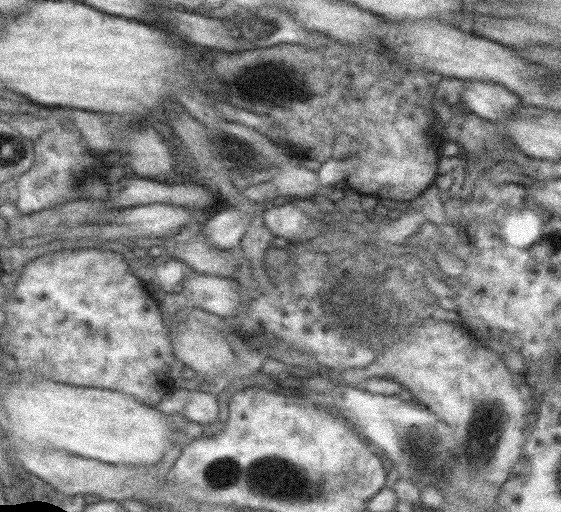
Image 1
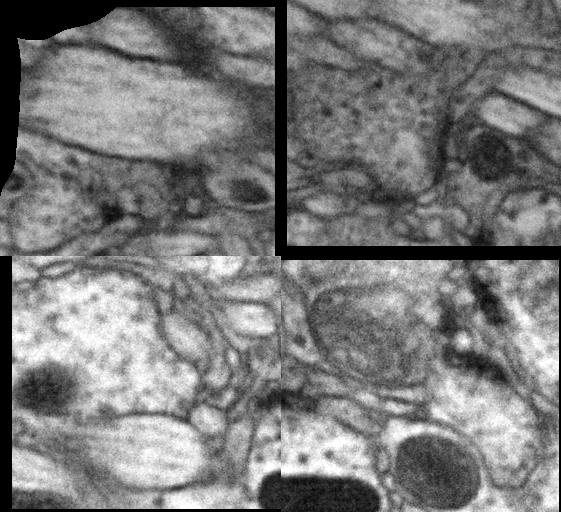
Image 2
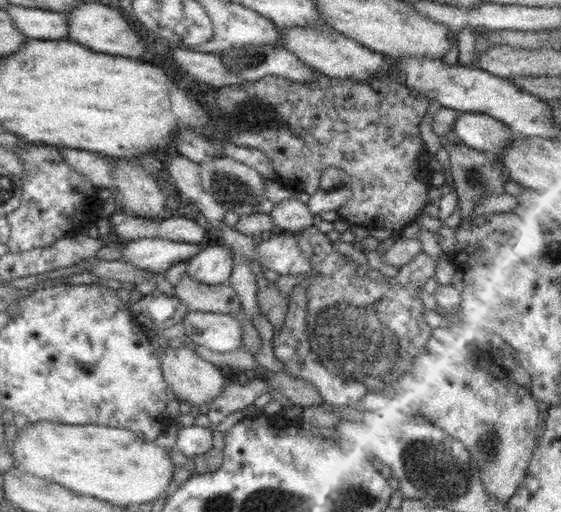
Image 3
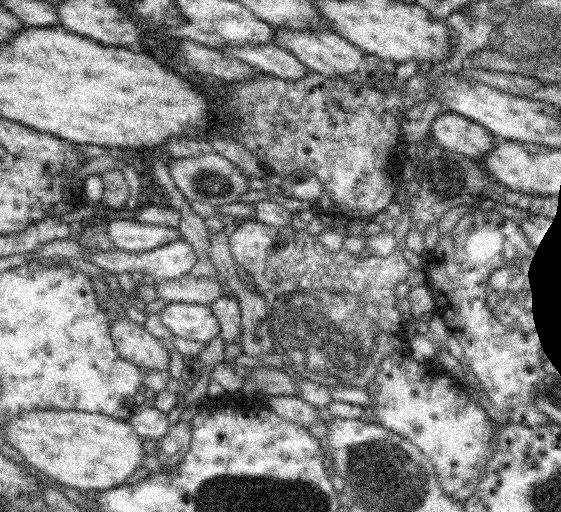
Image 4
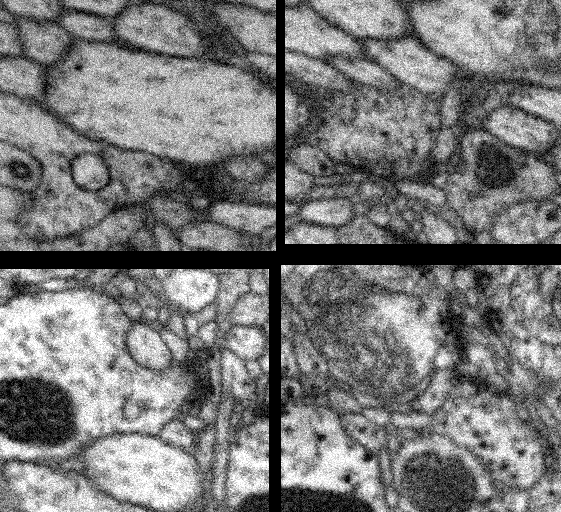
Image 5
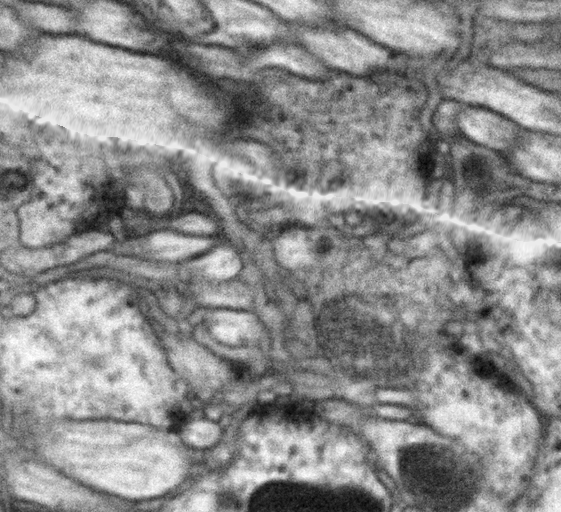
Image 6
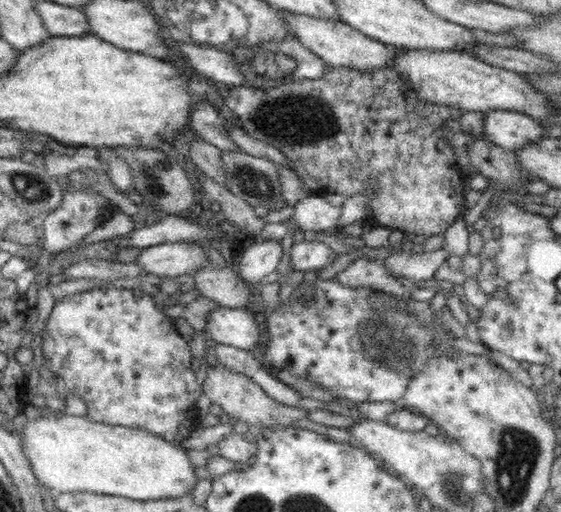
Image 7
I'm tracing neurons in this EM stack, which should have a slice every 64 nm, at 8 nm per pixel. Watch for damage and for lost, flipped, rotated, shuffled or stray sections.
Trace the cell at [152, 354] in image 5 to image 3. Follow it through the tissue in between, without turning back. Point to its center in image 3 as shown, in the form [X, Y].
[194, 381]

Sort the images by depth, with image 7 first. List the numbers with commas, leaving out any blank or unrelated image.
7, 1, 3, 6, 4, 2, 5

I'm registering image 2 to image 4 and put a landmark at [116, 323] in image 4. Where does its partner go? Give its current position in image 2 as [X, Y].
[171, 324]

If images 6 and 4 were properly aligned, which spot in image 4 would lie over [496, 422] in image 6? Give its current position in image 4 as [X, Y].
[446, 423]

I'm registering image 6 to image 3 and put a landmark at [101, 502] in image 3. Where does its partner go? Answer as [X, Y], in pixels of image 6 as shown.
[111, 496]

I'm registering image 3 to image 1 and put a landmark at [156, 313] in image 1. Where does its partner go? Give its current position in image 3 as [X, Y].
[148, 349]

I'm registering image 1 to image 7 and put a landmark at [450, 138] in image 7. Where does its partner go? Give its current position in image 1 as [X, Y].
[425, 104]

